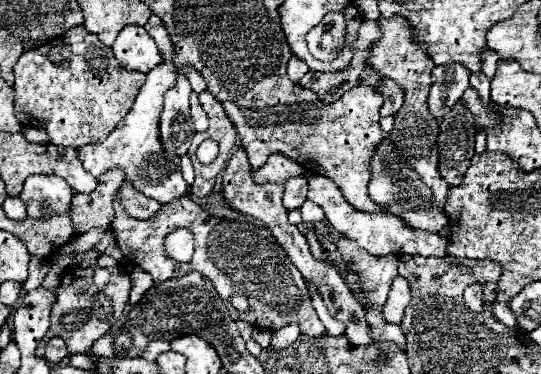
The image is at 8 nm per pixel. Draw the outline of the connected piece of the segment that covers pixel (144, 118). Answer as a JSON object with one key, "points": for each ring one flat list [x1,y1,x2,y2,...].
{"points":[[151,16,149,22,145,24,145,30,149,32,149,36,155,40,161,56,165,58,165,62,161,62,159,66,155,66,149,74,147,74,147,82,145,88,139,90,137,100,131,108,131,112,117,124,117,128,107,136,105,142,101,144,89,144,79,148,79,156,81,156,81,164,87,172,95,174,95,178,99,178,103,172,107,172,113,166,121,166,127,174,127,180,133,182,133,186,137,190,141,190,145,196,155,198,159,204,167,204,173,198,181,198,187,194,187,184,181,176,181,168,179,168,179,158,175,154,167,154,161,148,161,140,159,140,159,116,163,110,163,94,173,88,175,80,177,80,177,66,173,64,173,42,169,40,167,30,161,24,159,16]]}

